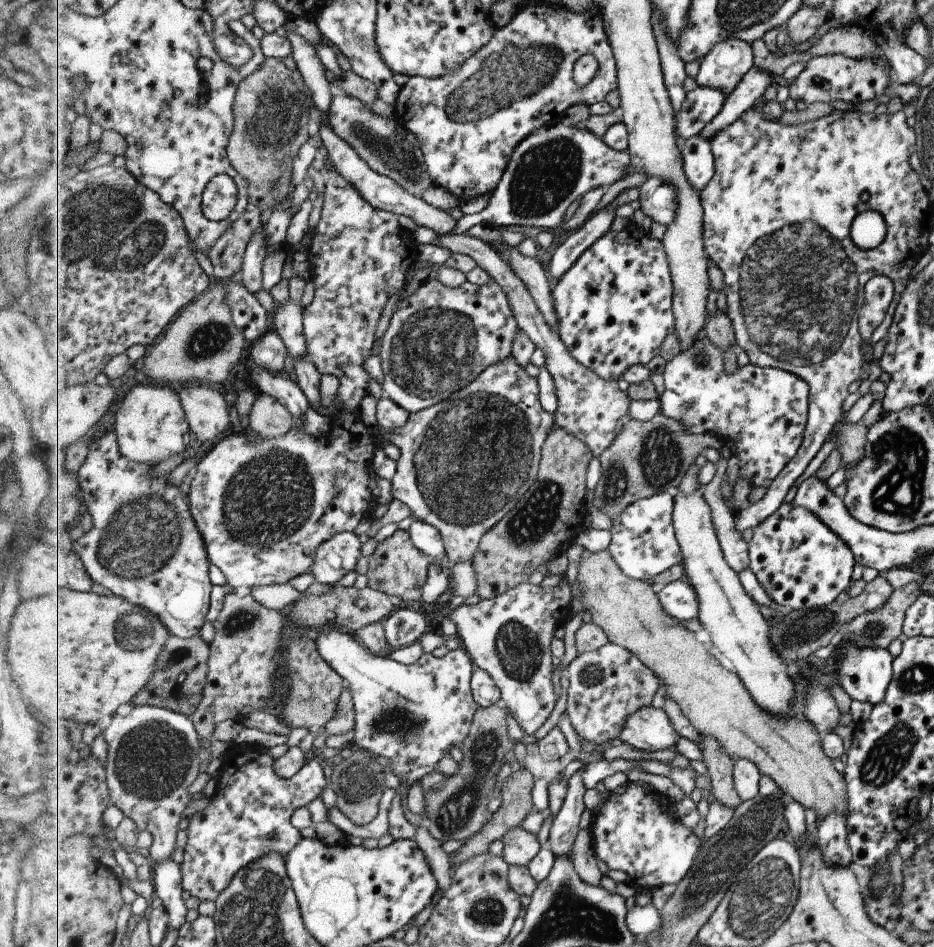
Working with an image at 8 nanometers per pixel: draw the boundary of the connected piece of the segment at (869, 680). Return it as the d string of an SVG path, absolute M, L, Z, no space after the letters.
M847 644L847 648L841 646L841 652L843 660L839 660L837 685L842 687L851 700L868 702L872 706L879 704L887 692L893 674L891 654L886 649L857 648L853 644Z

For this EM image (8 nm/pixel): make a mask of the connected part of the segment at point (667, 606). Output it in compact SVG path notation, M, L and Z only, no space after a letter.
M687 579L671 582L657 596L663 610L672 618L682 621L699 616L699 594Z

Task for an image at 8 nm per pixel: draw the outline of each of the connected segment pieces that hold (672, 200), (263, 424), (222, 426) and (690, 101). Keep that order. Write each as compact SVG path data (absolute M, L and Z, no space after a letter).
M648 178L641 186L640 206L647 217L656 223L671 226L678 215L680 199L677 186L665 178Z
M260 393L249 412L249 426L263 438L283 438L294 427L293 416L273 396Z
M203 384L180 386L178 391L197 440L201 443L209 442L212 447L223 442L221 436L229 426L229 406L225 396L217 392L215 386Z
M698 86L687 94L681 110L677 112L676 133L679 141L694 138L701 134L707 124L722 112L723 106L730 97L719 88Z

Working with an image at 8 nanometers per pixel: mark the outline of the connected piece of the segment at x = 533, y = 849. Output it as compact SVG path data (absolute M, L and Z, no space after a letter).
M517 827L507 832L504 858L510 866L529 866L529 862L541 851L539 838L525 828Z

